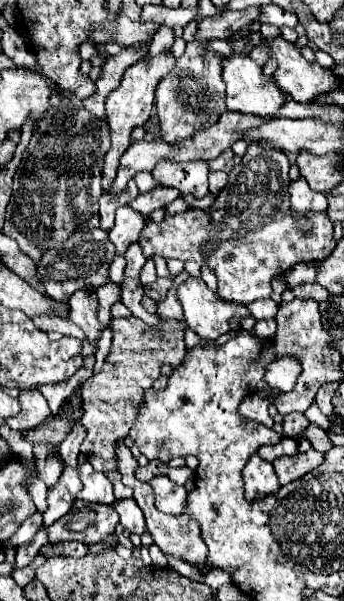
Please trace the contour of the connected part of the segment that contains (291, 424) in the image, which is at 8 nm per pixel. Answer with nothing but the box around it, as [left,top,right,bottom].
[283,412,309,438]

